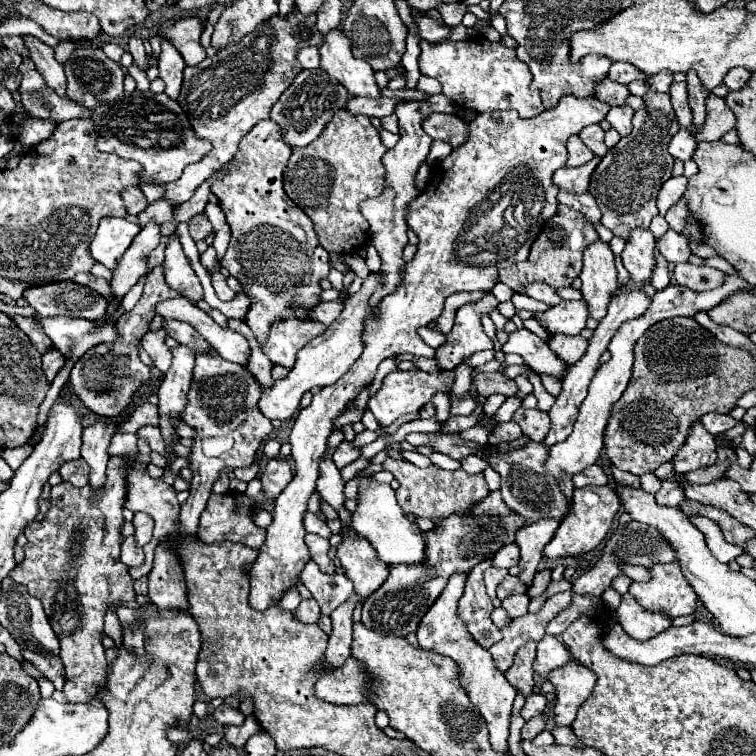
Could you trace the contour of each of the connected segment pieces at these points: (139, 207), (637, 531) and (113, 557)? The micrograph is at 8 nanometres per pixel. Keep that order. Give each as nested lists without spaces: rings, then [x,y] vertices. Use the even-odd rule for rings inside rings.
[[[137,186],[125,188],[125,190],[123,190],[123,200],[125,200],[125,206],[127,206],[127,212],[129,212],[129,214],[141,214],[141,212],[147,208],[145,194],[143,194],[141,188],[137,188]]]
[[[631,520],[629,524],[617,526],[613,530],[613,534],[609,536],[609,540],[603,546],[603,554],[601,554],[597,566],[573,582],[573,592],[601,596],[601,592],[611,584],[611,580],[615,576],[623,574],[623,570],[621,570],[623,564],[641,564],[645,568],[651,568],[651,564],[655,564],[655,562],[665,564],[665,562],[679,562],[679,560],[675,556],[675,550],[671,548],[671,544],[667,544],[667,540],[663,540],[663,536],[659,536],[659,532],[655,532],[655,528],[651,528],[649,524]]]
[[[113,456],[107,464],[107,482],[101,490],[93,492],[89,486],[76,488],[68,482],[61,482],[51,488],[51,506],[43,520],[31,522],[23,534],[27,538],[25,560],[17,564],[11,572],[11,578],[29,588],[29,594],[43,602],[49,624],[59,636],[59,656],[63,660],[67,682],[63,694],[69,702],[89,702],[95,698],[97,688],[107,684],[107,660],[105,648],[101,644],[103,636],[103,618],[117,602],[133,602],[133,578],[129,576],[129,566],[119,562],[119,544],[123,540],[119,526],[123,522],[123,504],[125,504],[125,480],[121,466],[125,464],[123,456]]]

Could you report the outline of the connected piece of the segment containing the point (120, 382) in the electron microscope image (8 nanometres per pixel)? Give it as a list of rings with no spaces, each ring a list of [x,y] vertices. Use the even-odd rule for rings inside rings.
[[[163,264],[155,266],[147,274],[145,292],[143,292],[141,300],[135,304],[135,308],[131,312],[121,314],[119,320],[117,320],[117,324],[123,324],[123,326],[119,326],[121,328],[119,330],[119,340],[115,344],[97,344],[95,348],[85,352],[77,360],[77,364],[71,370],[71,386],[75,390],[75,394],[79,396],[79,400],[91,412],[95,412],[99,416],[107,416],[107,418],[119,416],[129,406],[133,394],[143,384],[149,382],[151,372],[139,358],[139,344],[141,344],[141,338],[145,334],[145,328],[141,324],[151,324],[151,320],[155,316],[155,304],[159,300],[173,298],[173,296],[183,296],[183,294],[175,292],[173,288],[167,288],[167,282],[163,280]]]

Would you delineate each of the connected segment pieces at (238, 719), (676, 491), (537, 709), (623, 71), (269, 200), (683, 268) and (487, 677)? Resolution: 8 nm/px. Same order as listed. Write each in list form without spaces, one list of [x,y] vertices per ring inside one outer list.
[[[219,706],[219,708],[211,714],[211,718],[213,718],[215,722],[219,722],[219,724],[235,724],[235,726],[243,724],[243,720],[245,720],[245,716],[243,716],[239,710],[229,708],[229,706]]]
[[[663,482],[659,492],[655,494],[655,502],[659,506],[679,506],[683,502],[683,488],[675,482]]]
[[[531,694],[531,696],[527,696],[525,706],[521,708],[521,716],[525,720],[531,720],[535,716],[541,716],[543,710],[545,710],[545,704],[547,704],[547,698],[543,694]]]
[[[613,62],[611,70],[609,70],[609,78],[613,82],[621,82],[621,84],[631,84],[633,80],[645,80],[647,76],[637,70],[635,66],[627,64],[627,62]]]
[[[263,120],[243,136],[239,152],[229,162],[229,174],[211,188],[231,226],[231,242],[221,266],[239,280],[243,294],[251,300],[245,322],[259,344],[275,320],[309,318],[309,312],[321,302],[319,280],[331,268],[329,254],[315,236],[313,220],[283,190],[283,170],[289,156],[291,148],[283,142],[279,126],[273,120]]]
[[[677,264],[673,270],[677,284],[685,288],[695,288],[695,292],[707,292],[711,288],[719,288],[723,284],[723,272],[709,266],[693,266],[693,264]]]
[[[455,572],[451,574],[451,578],[447,580],[447,588],[439,594],[439,600],[435,600],[435,604],[427,610],[427,614],[423,616],[423,620],[419,622],[417,628],[417,640],[419,646],[425,650],[435,650],[443,656],[451,656],[457,666],[459,666],[459,682],[467,688],[467,692],[471,692],[471,702],[479,708],[481,716],[487,722],[489,734],[491,734],[491,744],[497,752],[505,752],[507,750],[507,736],[509,736],[509,712],[511,712],[511,704],[515,700],[517,690],[505,680],[505,676],[495,668],[489,650],[483,650],[467,632],[465,624],[457,618],[455,610],[457,610],[457,600],[463,594],[463,586],[465,586],[465,574]]]

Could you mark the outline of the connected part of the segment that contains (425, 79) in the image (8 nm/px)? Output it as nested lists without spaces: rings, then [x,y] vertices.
[[[421,75],[416,88],[426,92],[429,96],[439,94],[439,82],[425,75]]]

